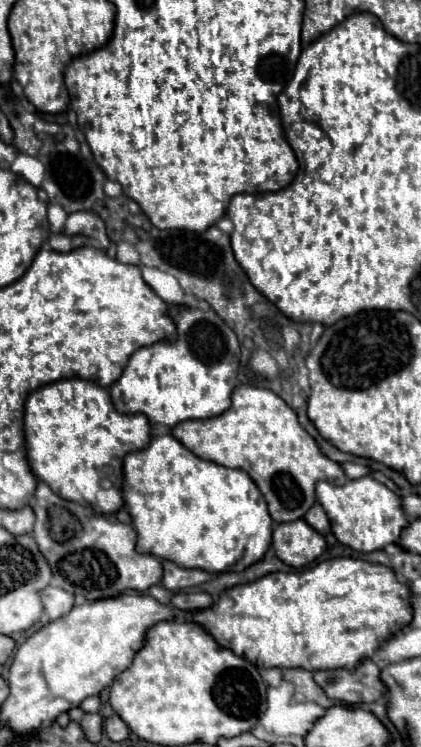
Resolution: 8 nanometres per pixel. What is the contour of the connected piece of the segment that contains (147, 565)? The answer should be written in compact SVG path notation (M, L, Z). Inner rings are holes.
M43 482L37 484L35 496L31 500L31 508L37 514L33 536L35 536L35 542L39 544L39 550L45 556L47 564L51 566L51 572L53 572L51 584L55 584L71 594L81 594L89 602L93 602L93 600L117 596L125 590L143 592L149 586L161 582L161 576L163 576L161 562L155 556L135 552L137 534L135 534L133 526L123 524L123 522L115 520L113 516L91 514L89 506L81 506L81 504L63 500L61 496L53 494L51 488ZM49 506L61 506L61 508L69 510L73 516L77 516L77 520L83 526L83 536L79 538L79 542L55 542L51 538L49 514L47 514Z

